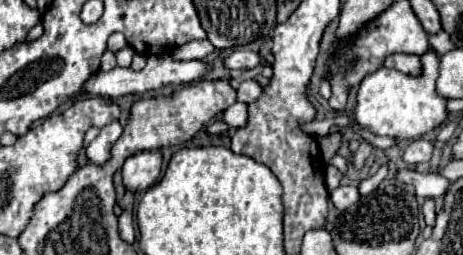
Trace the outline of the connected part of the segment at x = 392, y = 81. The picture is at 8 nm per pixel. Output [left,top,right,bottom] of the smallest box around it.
[353,50,447,140]

